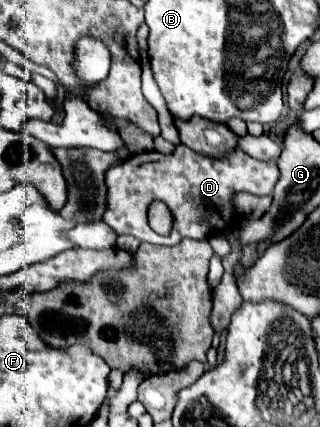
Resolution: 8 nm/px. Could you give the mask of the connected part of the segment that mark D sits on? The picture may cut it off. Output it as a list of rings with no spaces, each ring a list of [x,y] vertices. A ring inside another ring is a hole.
[[[178,144],[172,154],[140,152],[108,170],[108,206],[102,220],[116,234],[132,234],[140,242],[160,246],[176,246],[182,238],[204,240],[234,222],[236,212],[230,200],[236,192],[250,192],[256,196],[272,194],[278,178],[280,172],[276,162],[256,160],[240,148],[232,150],[228,158],[204,158],[204,154],[196,154],[184,144]],[[154,200],[162,200],[170,208],[172,230],[168,236],[156,234],[148,224],[148,208]]]

